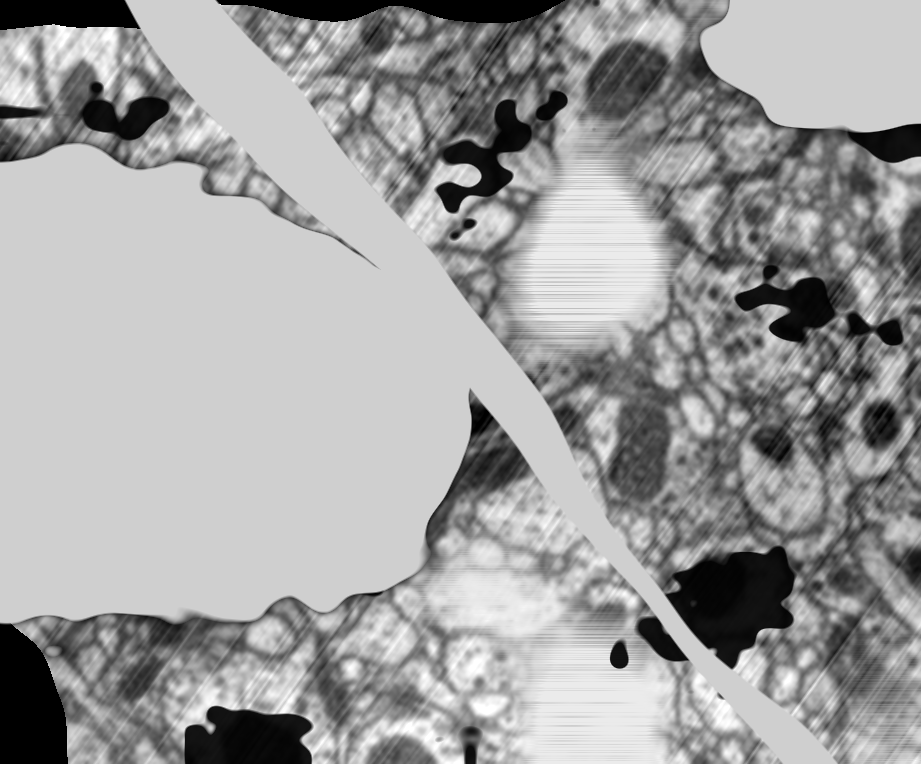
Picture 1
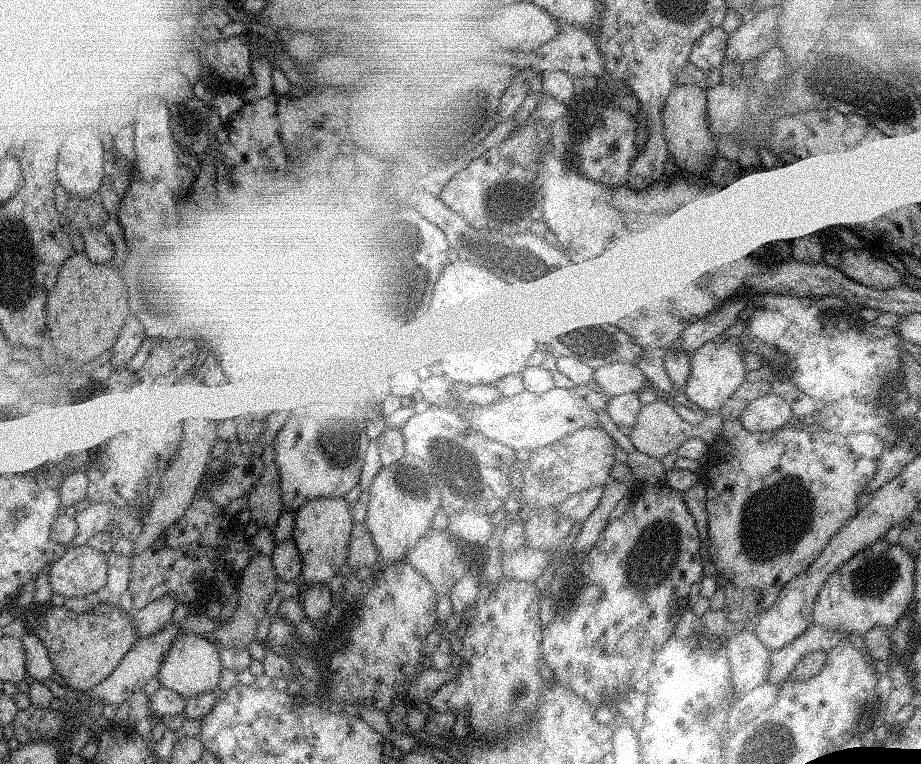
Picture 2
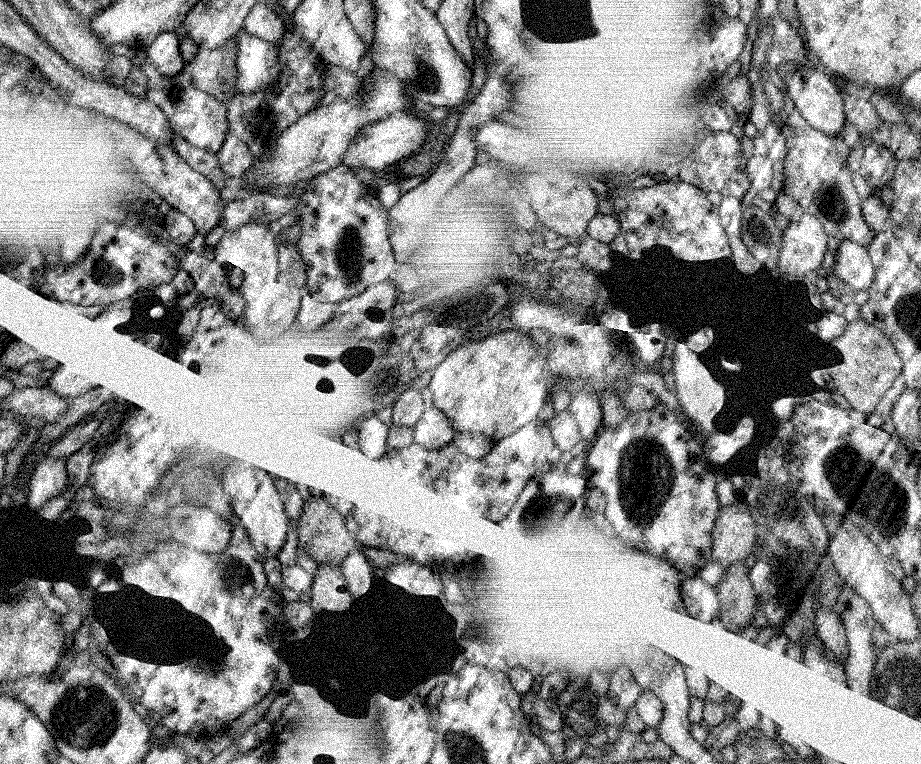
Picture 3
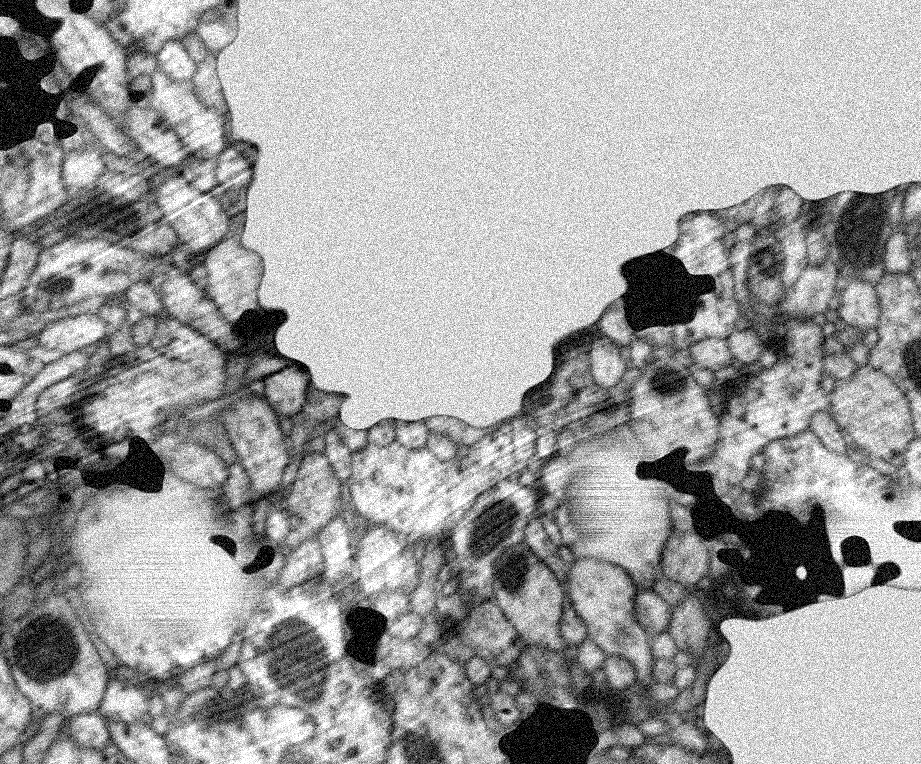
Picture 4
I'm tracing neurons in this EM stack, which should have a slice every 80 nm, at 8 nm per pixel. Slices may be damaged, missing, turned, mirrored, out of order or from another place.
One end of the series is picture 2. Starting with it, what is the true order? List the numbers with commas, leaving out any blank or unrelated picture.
2, 1, 4, 3

